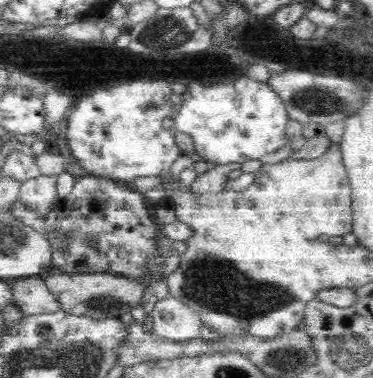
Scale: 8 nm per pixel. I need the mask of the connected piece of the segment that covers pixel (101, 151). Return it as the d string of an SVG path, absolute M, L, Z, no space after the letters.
M132 80L124 86L96 90L92 96L82 98L73 104L68 112L65 144L76 160L76 164L88 174L96 178L104 178L118 183L127 184L144 176L169 175L170 166L183 156L176 144L176 131L164 128L164 120L171 118L179 110L179 105L172 102L174 86L166 80Z

